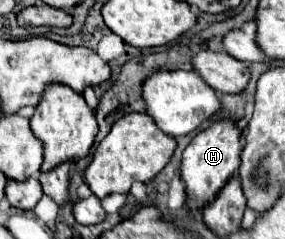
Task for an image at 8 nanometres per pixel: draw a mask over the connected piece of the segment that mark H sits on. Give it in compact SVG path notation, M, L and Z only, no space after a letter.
M223 117L213 121L207 129L199 131L187 149L183 151L183 161L181 161L181 177L185 181L185 189L191 197L191 203L195 209L203 207L221 187L223 183L235 175L239 169L239 155L241 155L241 129L237 127L235 119Z

